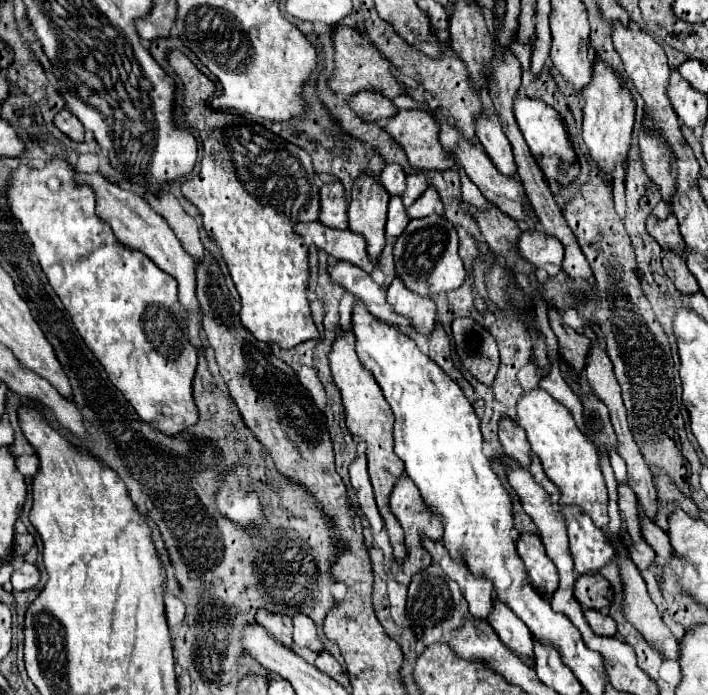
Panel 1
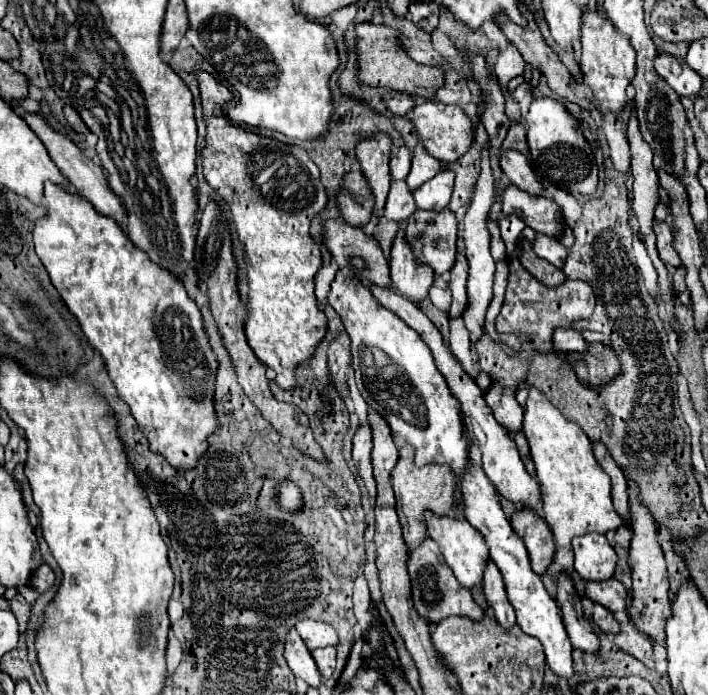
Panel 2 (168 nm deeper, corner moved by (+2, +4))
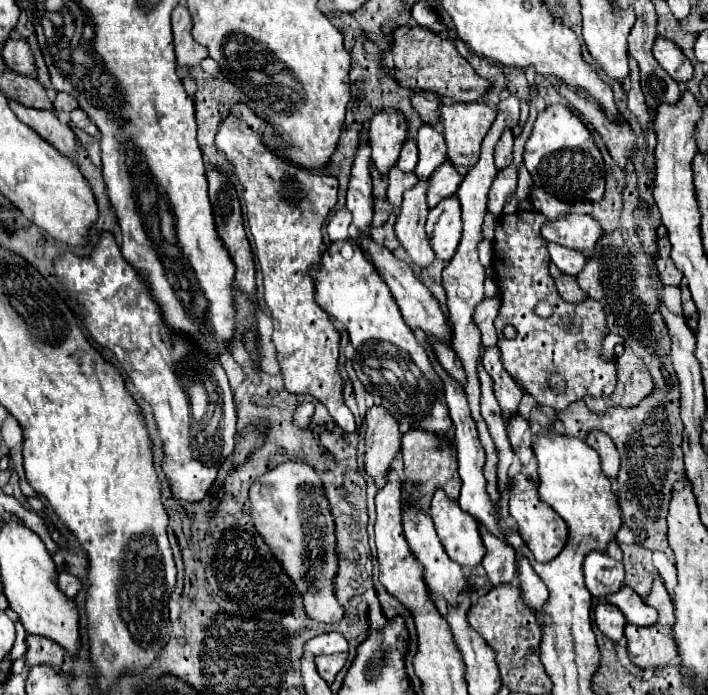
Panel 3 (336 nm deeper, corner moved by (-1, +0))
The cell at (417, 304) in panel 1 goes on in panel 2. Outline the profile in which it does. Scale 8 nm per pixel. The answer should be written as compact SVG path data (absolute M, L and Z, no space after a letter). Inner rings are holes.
M401 224L399 234L391 248L391 260L389 260L391 284L397 294L413 302L423 302L433 284L433 272L427 266L421 266L421 268L415 266L415 258L403 240L403 230L405 230L405 224Z

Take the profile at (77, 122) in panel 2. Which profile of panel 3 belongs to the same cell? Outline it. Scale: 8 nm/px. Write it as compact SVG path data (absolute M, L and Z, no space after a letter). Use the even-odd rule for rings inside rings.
M76 108L76 110L72 112L72 122L74 122L80 130L84 130L84 132L88 132L88 134L92 134L92 136L98 134L96 124L94 124L94 122L88 118L88 114L86 114L84 110L80 110L80 108Z

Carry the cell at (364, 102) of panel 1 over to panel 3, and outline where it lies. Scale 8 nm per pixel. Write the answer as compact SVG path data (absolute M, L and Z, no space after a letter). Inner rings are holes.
M434 92L414 94L412 96L412 106L426 124L436 126L440 122L440 106L442 106L442 102L440 102L440 96L436 96Z

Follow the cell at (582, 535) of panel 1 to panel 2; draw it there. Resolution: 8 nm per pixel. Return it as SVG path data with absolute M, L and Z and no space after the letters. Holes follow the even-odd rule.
M589 532L573 540L575 570L583 580L607 580L615 572L617 554L603 534Z

